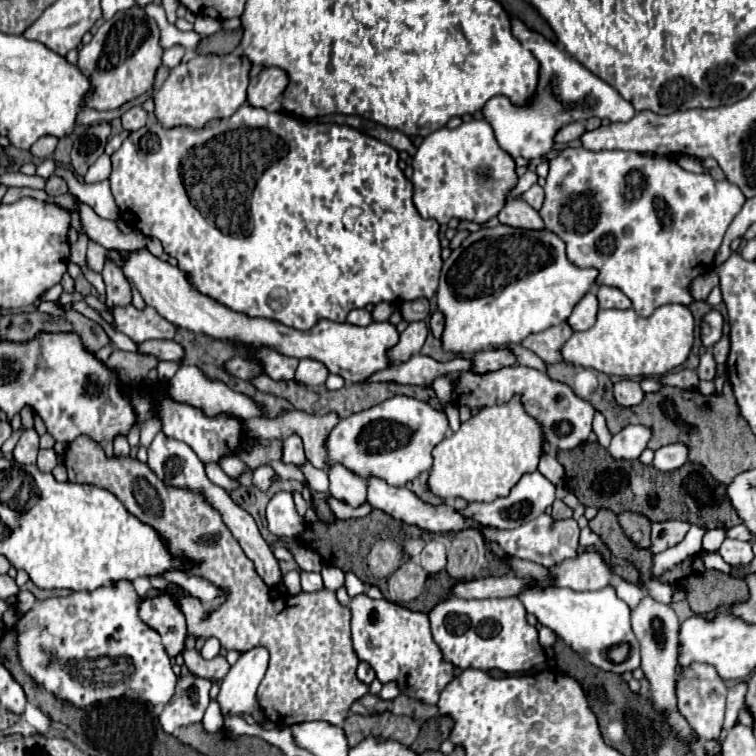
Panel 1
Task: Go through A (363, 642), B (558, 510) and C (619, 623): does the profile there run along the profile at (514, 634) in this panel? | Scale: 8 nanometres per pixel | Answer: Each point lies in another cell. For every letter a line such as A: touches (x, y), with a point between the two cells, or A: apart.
A: touches (438, 645)
B: apart
C: touches (521, 603)

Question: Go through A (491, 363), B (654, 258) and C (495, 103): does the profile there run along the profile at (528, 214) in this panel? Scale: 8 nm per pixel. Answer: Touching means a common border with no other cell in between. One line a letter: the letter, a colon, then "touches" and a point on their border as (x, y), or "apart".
A: apart
B: touches (542, 219)
C: apart

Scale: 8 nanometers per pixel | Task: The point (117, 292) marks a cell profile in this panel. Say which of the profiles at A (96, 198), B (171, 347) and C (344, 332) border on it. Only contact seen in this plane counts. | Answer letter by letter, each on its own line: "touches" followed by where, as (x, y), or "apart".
A: apart
B: apart
C: touches (121, 270)

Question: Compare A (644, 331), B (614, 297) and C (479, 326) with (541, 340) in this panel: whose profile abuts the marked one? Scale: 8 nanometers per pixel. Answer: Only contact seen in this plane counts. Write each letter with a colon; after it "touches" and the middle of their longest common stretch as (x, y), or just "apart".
A: touches (563, 346)
B: apart
C: touches (543, 330)

